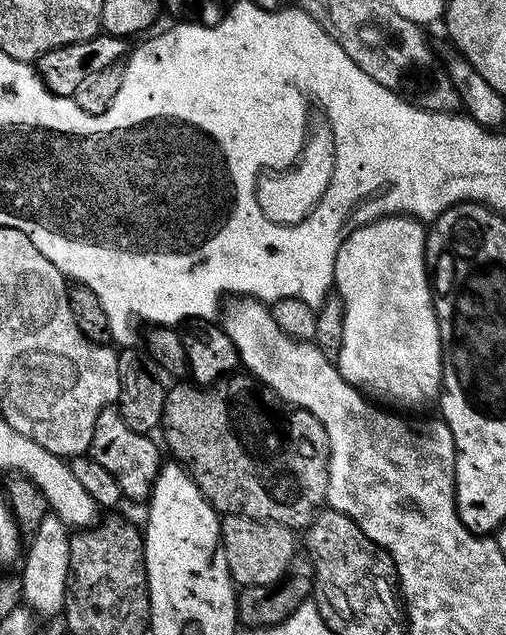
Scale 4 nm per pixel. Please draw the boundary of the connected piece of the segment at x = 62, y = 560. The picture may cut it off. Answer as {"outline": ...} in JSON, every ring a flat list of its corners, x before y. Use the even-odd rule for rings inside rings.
{"outline":[[46,514,44,517,42,517,41,524,38,525,38,529,34,534,31,534,30,541,32,541,32,544,27,544,26,550,23,552,22,555,22,564,24,563,24,571,19,572,19,577,21,579,21,589,23,591,23,602,27,604,27,606,31,607,33,612,37,616,43,617,43,615,56,615,59,616,61,612,63,612,65,606,66,606,66,596,68,594,68,580,70,578,68,570,70,569,70,529,68,526,66,526,63,521,60,520,60,518,57,517,57,515,54,514]]}

